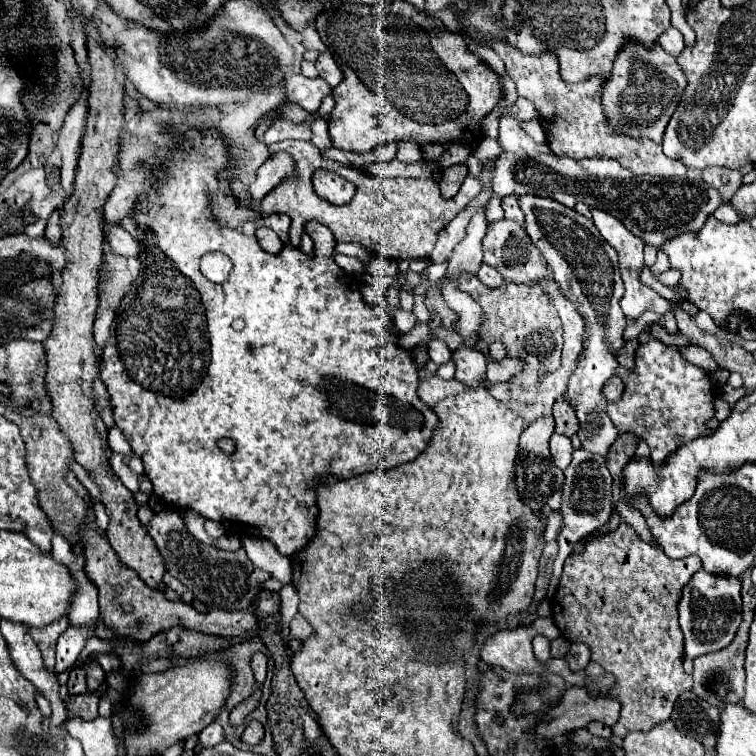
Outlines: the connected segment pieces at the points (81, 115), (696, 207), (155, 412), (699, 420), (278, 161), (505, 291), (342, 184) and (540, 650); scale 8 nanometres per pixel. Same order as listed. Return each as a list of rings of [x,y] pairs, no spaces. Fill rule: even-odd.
[[[81,99],[65,117],[63,127],[59,131],[59,141],[57,147],[61,149],[63,155],[63,165],[61,165],[61,185],[71,193],[73,189],[73,179],[75,179],[75,169],[77,169],[77,159],[81,155],[81,137],[85,129],[85,115],[87,115],[87,105]]]
[[[511,115],[499,117],[499,143],[503,151],[495,161],[495,201],[509,193],[535,193],[539,197],[551,197],[567,207],[575,207],[583,201],[587,207],[611,213],[633,235],[655,249],[681,233],[697,233],[713,209],[721,205],[719,195],[697,179],[635,175],[615,159],[575,161],[557,157],[547,145],[533,143],[533,139],[521,129],[521,121]]]
[[[213,129],[213,131],[207,131],[207,133],[199,133],[199,135],[195,135],[193,139],[189,139],[189,145],[187,145],[187,147],[179,145],[179,143],[177,143],[177,137],[175,137],[175,143],[171,145],[171,149],[169,149],[169,153],[167,153],[167,159],[157,167],[157,181],[151,183],[149,189],[145,191],[147,211],[145,211],[145,213],[139,211],[139,205],[135,205],[135,209],[133,209],[133,217],[137,219],[139,227],[145,229],[145,233],[141,233],[141,241],[139,241],[139,243],[141,243],[141,251],[139,251],[141,273],[139,273],[139,277],[137,277],[135,283],[133,283],[133,291],[123,297],[121,307],[119,307],[119,313],[115,315],[115,321],[113,321],[113,325],[111,325],[111,335],[109,335],[109,339],[107,339],[105,347],[103,347],[101,365],[99,365],[99,377],[101,377],[101,381],[105,383],[105,387],[107,387],[107,391],[109,391],[109,399],[111,399],[111,407],[113,407],[115,425],[123,431],[123,435],[125,435],[125,439],[129,441],[133,453],[143,459],[143,463],[145,463],[145,473],[147,473],[149,481],[153,483],[153,493],[155,493],[157,497],[161,497],[165,503],[175,505],[175,507],[179,505],[179,507],[195,509],[197,513],[201,513],[203,517],[213,519],[213,521],[221,521],[221,517],[225,517],[225,519],[229,519],[229,521],[237,521],[237,523],[251,525],[253,529],[257,529],[257,531],[261,533],[261,537],[269,539],[269,541],[277,547],[277,551],[279,551],[281,555],[291,557],[291,555],[297,553],[301,547],[305,547],[305,545],[309,543],[309,539],[313,537],[313,533],[315,533],[315,519],[317,519],[318,509],[317,505],[315,505],[315,491],[313,491],[313,487],[311,487],[311,485],[315,483],[315,477],[323,477],[323,475],[331,473],[331,475],[339,475],[339,477],[343,477],[343,479],[349,479],[349,477],[353,477],[353,475],[361,475],[361,473],[369,473],[369,471],[377,471],[377,469],[387,469],[387,467],[391,469],[391,467],[397,467],[397,465],[403,465],[403,463],[413,461],[413,459],[415,459],[419,453],[423,453],[423,449],[427,447],[427,441],[431,439],[431,433],[433,433],[433,429],[435,429],[435,425],[437,425],[437,415],[431,411],[431,407],[427,407],[427,405],[417,397],[417,385],[419,385],[417,365],[415,365],[415,361],[413,361],[411,351],[407,351],[407,349],[403,349],[403,347],[399,345],[399,331],[393,327],[393,321],[391,321],[389,311],[387,311],[385,307],[367,305],[367,303],[363,301],[363,295],[361,295],[359,287],[355,285],[355,281],[351,281],[351,277],[333,261],[333,249],[335,249],[335,237],[333,237],[333,233],[331,233],[325,225],[319,225],[319,223],[315,225],[313,235],[311,235],[311,239],[313,239],[313,243],[315,243],[315,257],[313,257],[313,259],[307,257],[305,253],[301,253],[301,249],[291,249],[291,247],[287,245],[287,243],[289,243],[289,241],[287,241],[287,225],[289,225],[289,217],[287,217],[287,215],[275,213],[275,215],[263,217],[263,215],[261,215],[259,211],[255,211],[253,207],[249,207],[249,205],[239,205],[239,199],[233,197],[231,185],[229,185],[229,181],[231,181],[231,177],[233,177],[233,167],[235,167],[235,165],[233,165],[233,157],[231,157],[231,153],[229,153],[229,145],[225,143],[225,137],[221,135],[221,131],[215,131],[215,129]],[[261,225],[273,227],[273,231],[277,231],[277,235],[279,235],[281,241],[285,243],[285,249],[283,249],[281,253],[271,255],[271,253],[267,253],[267,251],[263,251],[263,249],[259,247],[259,243],[257,243],[257,239],[255,239],[255,229],[261,227]],[[209,251],[223,251],[223,253],[229,255],[229,259],[231,259],[231,263],[233,263],[233,269],[229,271],[227,281],[223,281],[223,283],[211,283],[209,279],[205,279],[205,275],[201,275],[201,271],[199,271],[199,259],[201,259],[205,253],[209,253]],[[221,437],[229,437],[229,439],[235,441],[235,453],[227,455],[227,453],[223,453],[223,451],[217,447],[217,439],[221,439]]]
[[[657,339],[647,341],[635,351],[635,367],[617,367],[615,375],[623,379],[623,397],[619,401],[607,403],[605,411],[619,435],[633,433],[647,441],[651,447],[649,459],[657,469],[683,443],[711,435],[707,421],[715,417],[713,401],[721,395],[721,391],[705,369],[683,359],[675,347],[667,347]]]
[[[277,153],[277,155],[269,157],[257,171],[257,179],[251,185],[251,197],[255,201],[261,201],[271,189],[277,187],[281,177],[285,177],[285,179],[295,177],[293,171],[295,171],[295,161],[291,155]]]
[[[475,275],[461,277],[461,289],[471,293],[475,301],[485,311],[485,323],[481,329],[481,341],[493,343],[501,341],[507,347],[509,357],[523,357],[525,367],[511,379],[511,403],[531,403],[535,399],[535,377],[539,373],[559,367],[561,341],[561,319],[551,301],[551,297],[541,289],[541,285],[503,285],[499,289],[489,289]]]
[[[323,169],[319,173],[315,173],[313,187],[315,187],[315,193],[319,197],[323,197],[325,201],[329,201],[333,205],[349,203],[353,193],[355,193],[355,185],[353,183],[349,183],[343,177],[339,177],[337,173],[323,171]]]
[[[535,635],[533,651],[535,651],[535,657],[545,663],[549,659],[549,639],[543,637],[543,635]]]

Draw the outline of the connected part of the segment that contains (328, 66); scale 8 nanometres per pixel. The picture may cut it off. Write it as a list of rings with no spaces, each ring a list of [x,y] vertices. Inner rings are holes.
[[[325,51],[325,53],[319,55],[315,67],[317,67],[319,75],[321,75],[331,87],[337,87],[337,85],[343,81],[343,69],[335,63],[335,59],[333,59],[333,55],[331,55],[329,51]]]

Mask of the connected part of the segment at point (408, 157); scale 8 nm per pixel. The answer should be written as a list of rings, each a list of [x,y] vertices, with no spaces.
[[[397,141],[397,159],[403,163],[415,163],[421,161],[421,147],[413,141]]]

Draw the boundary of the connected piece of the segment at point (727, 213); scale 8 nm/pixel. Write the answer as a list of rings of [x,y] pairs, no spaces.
[[[723,203],[719,209],[715,209],[713,217],[719,219],[719,221],[723,221],[723,223],[735,223],[735,221],[739,221],[737,211],[729,203]]]

